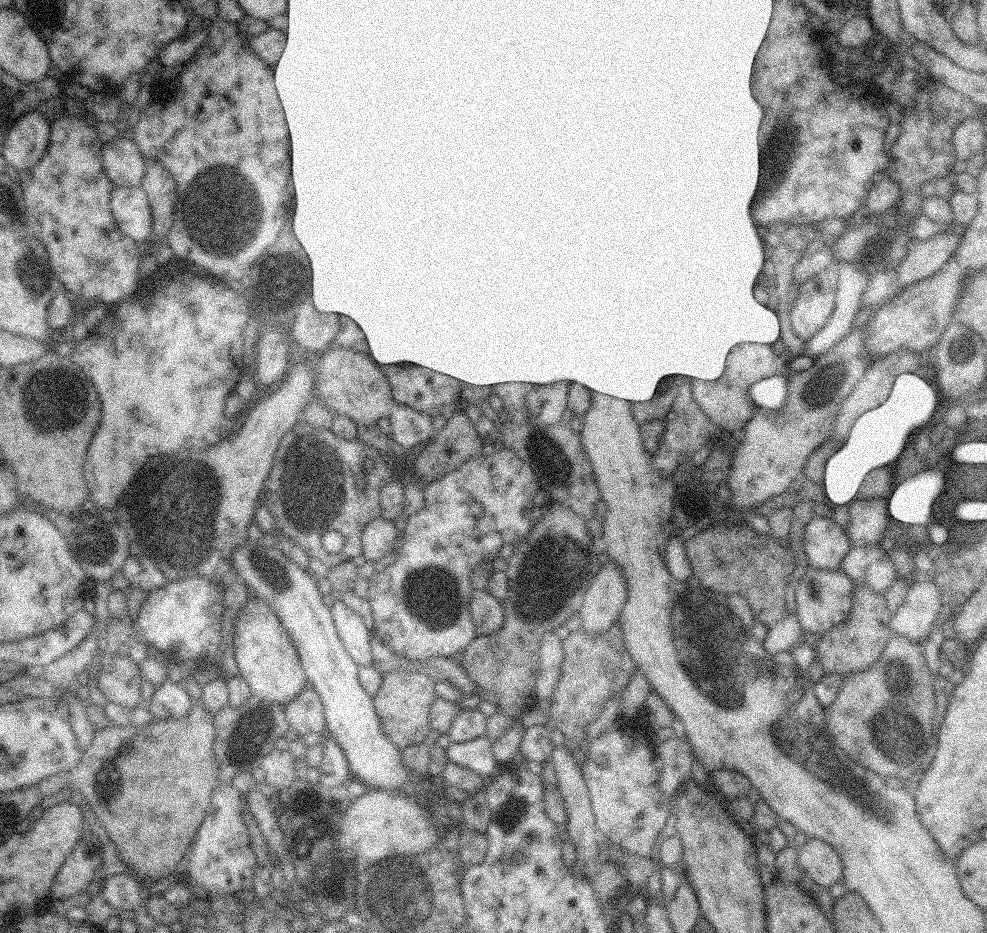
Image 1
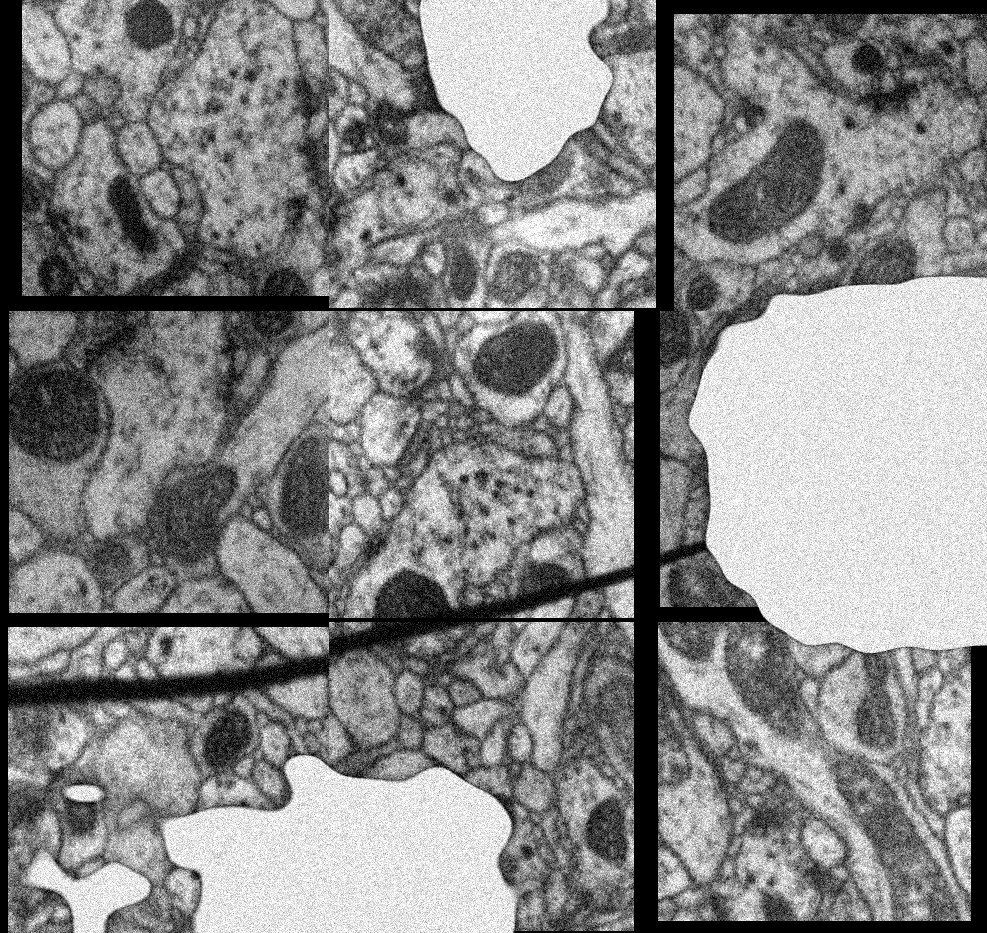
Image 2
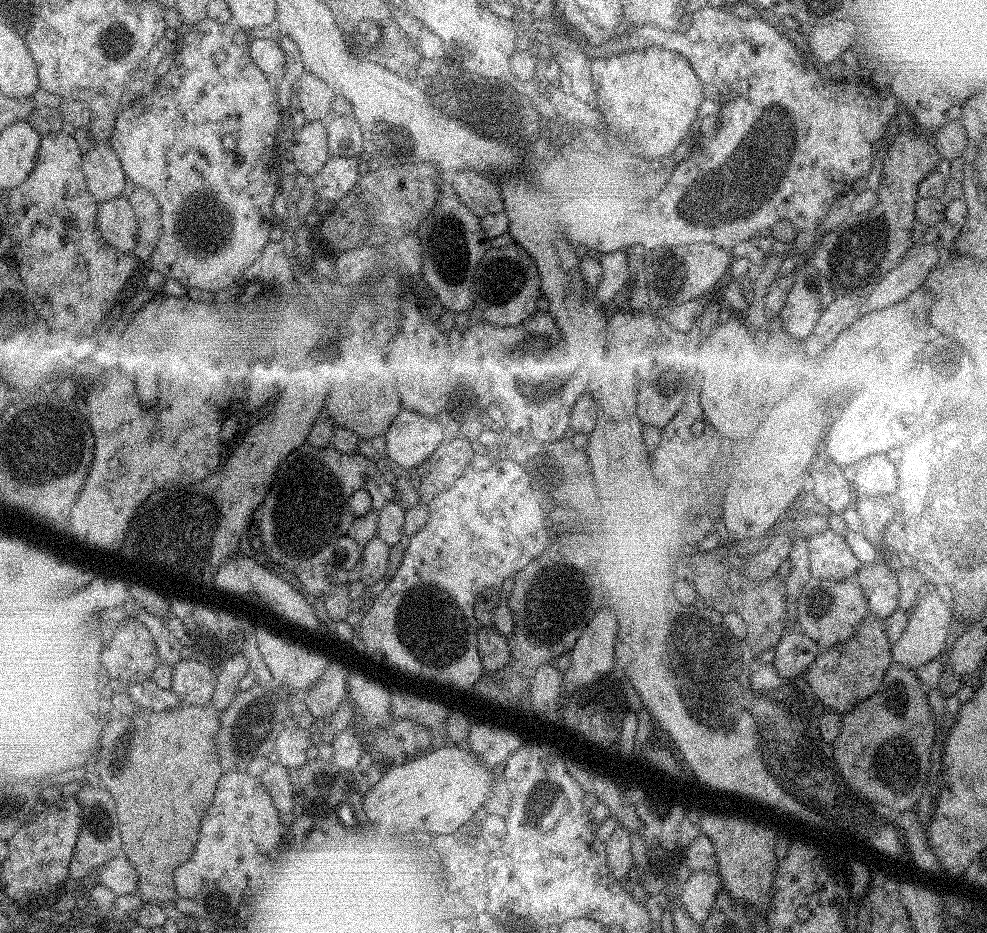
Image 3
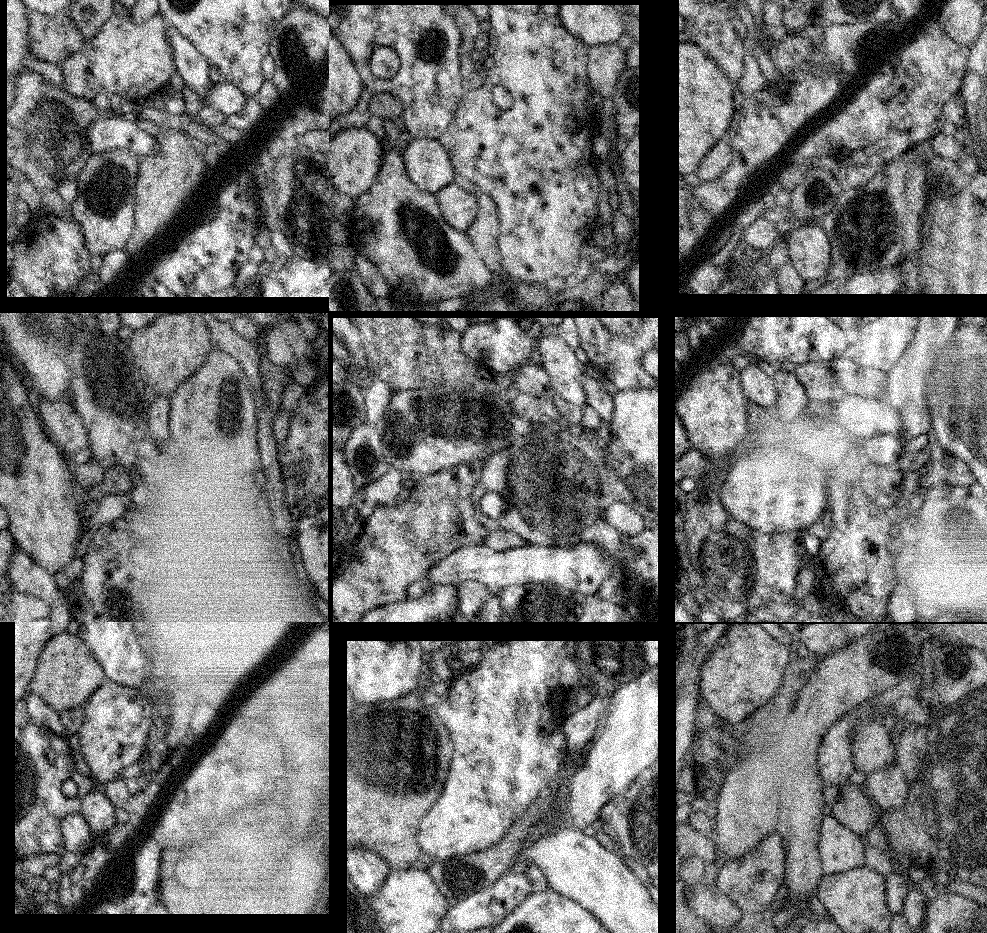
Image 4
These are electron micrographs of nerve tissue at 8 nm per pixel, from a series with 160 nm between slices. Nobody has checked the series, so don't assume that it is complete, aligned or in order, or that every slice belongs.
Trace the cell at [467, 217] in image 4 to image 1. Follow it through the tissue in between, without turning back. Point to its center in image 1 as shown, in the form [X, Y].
[133, 212]

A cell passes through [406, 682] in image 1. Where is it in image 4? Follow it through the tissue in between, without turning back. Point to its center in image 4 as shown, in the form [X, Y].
[710, 402]

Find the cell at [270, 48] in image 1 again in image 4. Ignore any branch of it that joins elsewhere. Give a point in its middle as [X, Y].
[607, 62]

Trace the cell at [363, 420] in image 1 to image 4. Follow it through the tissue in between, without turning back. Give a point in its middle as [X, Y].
[68, 674]

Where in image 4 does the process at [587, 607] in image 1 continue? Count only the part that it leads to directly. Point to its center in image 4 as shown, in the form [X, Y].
[879, 345]

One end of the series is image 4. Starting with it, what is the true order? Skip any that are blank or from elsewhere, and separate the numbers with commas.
4, 2, 3, 1

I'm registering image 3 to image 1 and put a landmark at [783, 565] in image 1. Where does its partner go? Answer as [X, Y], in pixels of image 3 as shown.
[787, 582]

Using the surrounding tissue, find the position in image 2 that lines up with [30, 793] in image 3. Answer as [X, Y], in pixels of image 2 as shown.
[20, 795]

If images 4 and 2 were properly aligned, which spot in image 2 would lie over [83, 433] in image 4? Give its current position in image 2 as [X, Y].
[731, 726]

